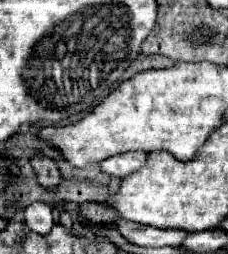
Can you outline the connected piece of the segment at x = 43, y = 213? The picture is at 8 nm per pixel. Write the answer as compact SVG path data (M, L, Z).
M44 201L30 203L24 209L24 221L32 231L46 235L46 233L50 233L52 225L54 225L54 207Z

